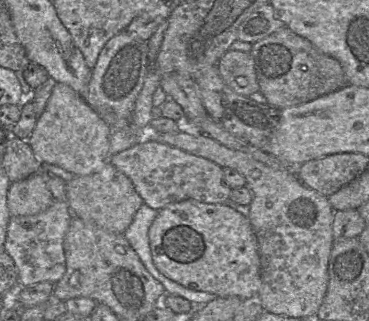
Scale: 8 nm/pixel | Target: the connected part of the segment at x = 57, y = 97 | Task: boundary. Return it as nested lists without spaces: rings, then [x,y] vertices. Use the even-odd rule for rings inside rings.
[[[55,83],[44,112],[27,142],[42,164],[55,165],[75,176],[99,172],[109,161],[111,128],[74,89]]]

